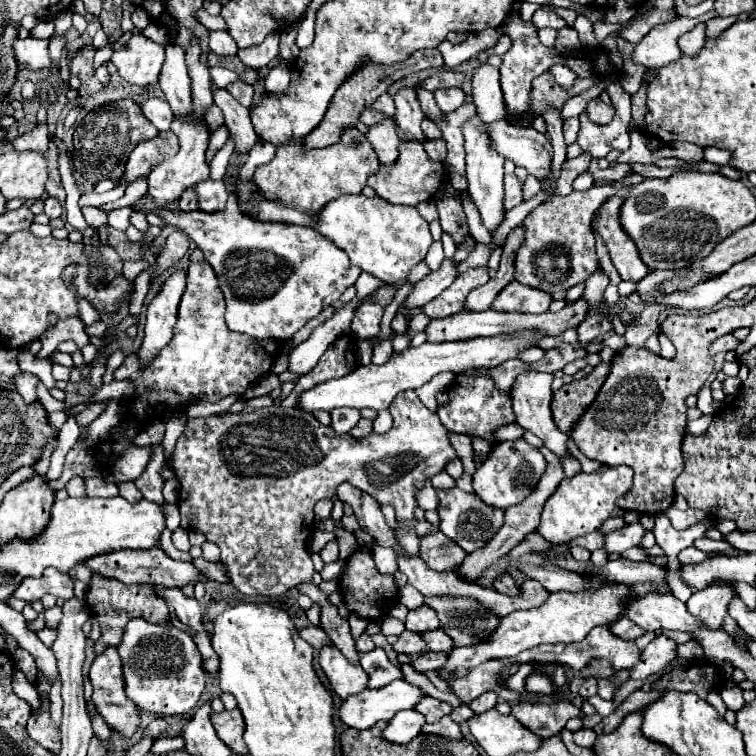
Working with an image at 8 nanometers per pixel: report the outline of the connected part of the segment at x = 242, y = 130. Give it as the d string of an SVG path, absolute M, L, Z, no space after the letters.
M213 88L213 98L223 112L229 136L235 140L235 152L247 154L259 142L259 136L255 134L255 128L249 120L249 110L241 106L227 90Z

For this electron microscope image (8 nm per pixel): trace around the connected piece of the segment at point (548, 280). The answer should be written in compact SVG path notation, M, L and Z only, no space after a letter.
M627 184L623 186L599 186L591 188L587 192L573 192L569 196L555 196L541 206L537 206L525 220L523 230L527 232L523 240L523 248L515 252L515 280L543 290L543 292L559 292L569 290L571 286L585 282L599 266L597 254L595 254L595 238L591 230L591 218L593 212L601 206L601 202L609 196L627 198L629 196Z

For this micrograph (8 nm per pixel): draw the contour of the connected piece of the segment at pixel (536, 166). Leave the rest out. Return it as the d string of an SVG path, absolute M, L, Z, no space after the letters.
M497 120L497 122L491 122L487 126L489 130L489 136L493 140L493 146L495 150L507 158L507 160L513 160L515 166L521 166L525 168L529 174L533 174L537 180L547 180L547 172L551 172L551 142L539 134L535 128L531 126L515 126L515 124L509 124L507 120Z

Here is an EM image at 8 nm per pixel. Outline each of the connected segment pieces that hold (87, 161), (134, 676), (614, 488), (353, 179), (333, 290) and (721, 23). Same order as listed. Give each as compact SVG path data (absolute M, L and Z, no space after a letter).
M133 100L107 102L91 110L75 128L73 134L73 166L87 182L101 182L105 178L117 180L125 172L129 154L139 142L151 140L157 136L153 124L143 116L141 108Z
M133 618L129 622L131 624L125 628L123 642L117 648L123 660L127 696L145 712L163 716L191 712L199 704L201 692L205 688L201 656L191 636L181 628L165 628L143 618Z
M601 466L599 470L585 474L579 472L573 478L563 478L557 492L549 496L541 512L541 524L537 532L549 542L567 542L575 536L599 530L617 506L617 498L627 494L633 484L633 472L629 466Z
M353 128L343 132L339 144L321 150L307 152L301 142L279 146L275 158L257 168L253 182L259 186L265 198L279 200L281 204L287 204L299 212L317 216L327 202L343 194L361 194L361 190L367 186L367 178L377 174L379 166L381 164L367 136Z
M231 194L227 210L217 214L171 212L169 208L157 208L157 214L165 224L181 228L203 250L219 278L227 304L225 322L231 330L253 338L287 340L323 306L339 300L355 284L361 268L355 268L349 256L321 232L295 224L259 222L243 216L237 206L237 196Z
M729 16L729 18L713 18L713 20L709 20L707 22L707 38L709 36L719 36L723 30L727 30L733 22L735 22L737 18L735 16Z

